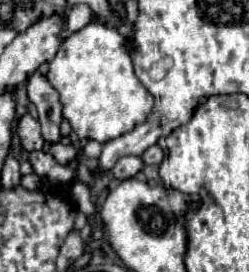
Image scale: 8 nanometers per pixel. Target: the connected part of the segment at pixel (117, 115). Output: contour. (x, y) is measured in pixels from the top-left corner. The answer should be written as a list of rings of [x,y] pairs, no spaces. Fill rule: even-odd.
[[[90,22],[82,30],[70,34],[62,42],[58,54],[50,60],[46,76],[60,94],[64,118],[72,124],[74,132],[86,140],[92,138],[104,144],[130,132],[136,124],[148,118],[154,106],[152,94],[134,74],[128,40],[120,36],[116,28],[100,22]]]

